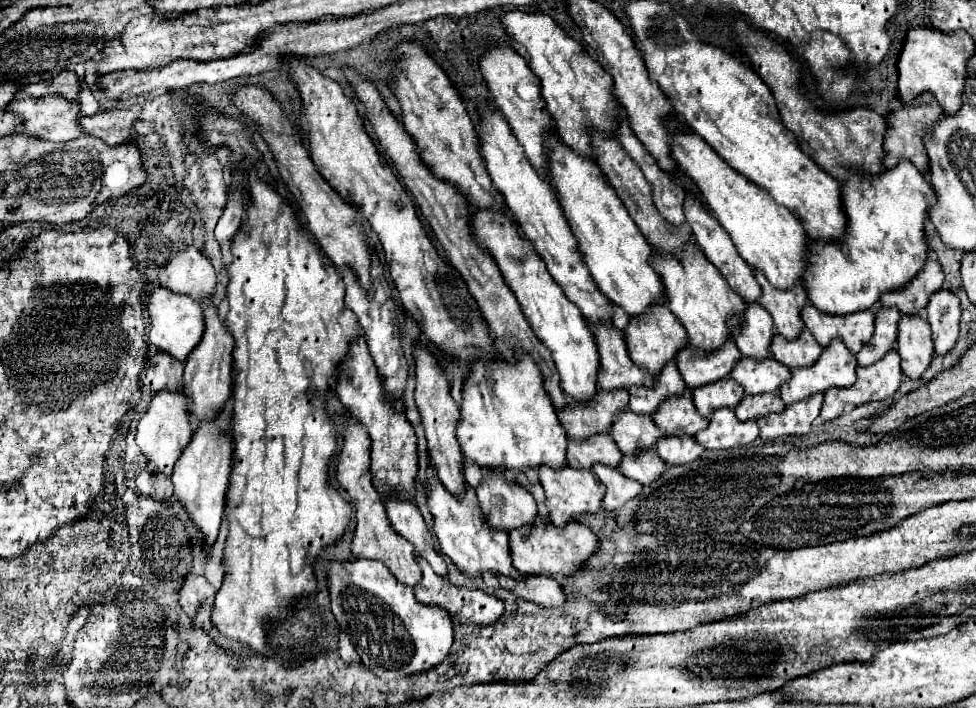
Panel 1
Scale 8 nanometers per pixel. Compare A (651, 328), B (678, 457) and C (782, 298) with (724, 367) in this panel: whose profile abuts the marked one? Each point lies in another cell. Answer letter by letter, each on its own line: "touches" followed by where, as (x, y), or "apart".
A: touches (681, 352)
B: apart
C: apart

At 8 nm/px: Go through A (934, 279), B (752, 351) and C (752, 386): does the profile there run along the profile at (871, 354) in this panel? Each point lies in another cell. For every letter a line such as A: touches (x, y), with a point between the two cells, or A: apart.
A: touches (894, 308)
B: apart
C: apart

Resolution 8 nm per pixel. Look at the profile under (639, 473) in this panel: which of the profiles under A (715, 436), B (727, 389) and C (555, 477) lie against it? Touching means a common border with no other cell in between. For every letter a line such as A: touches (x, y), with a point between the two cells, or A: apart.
A: apart
B: apart
C: apart

